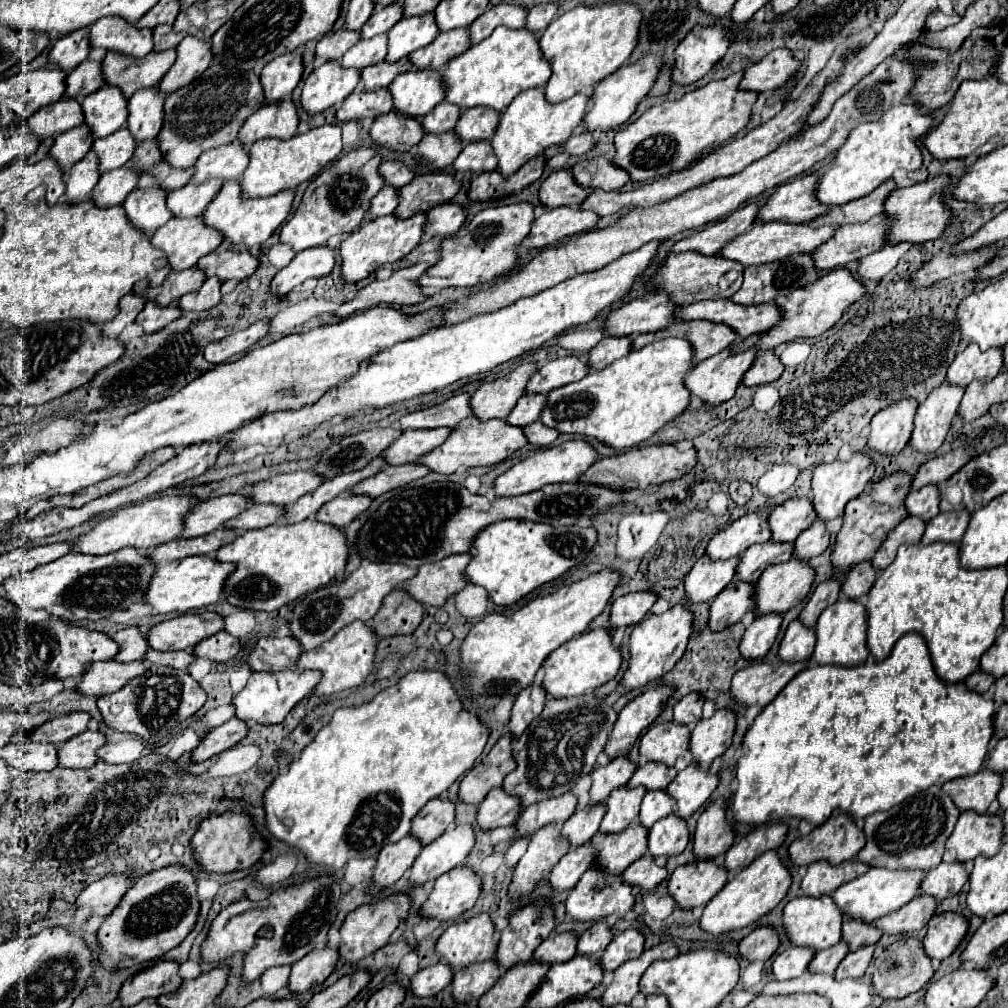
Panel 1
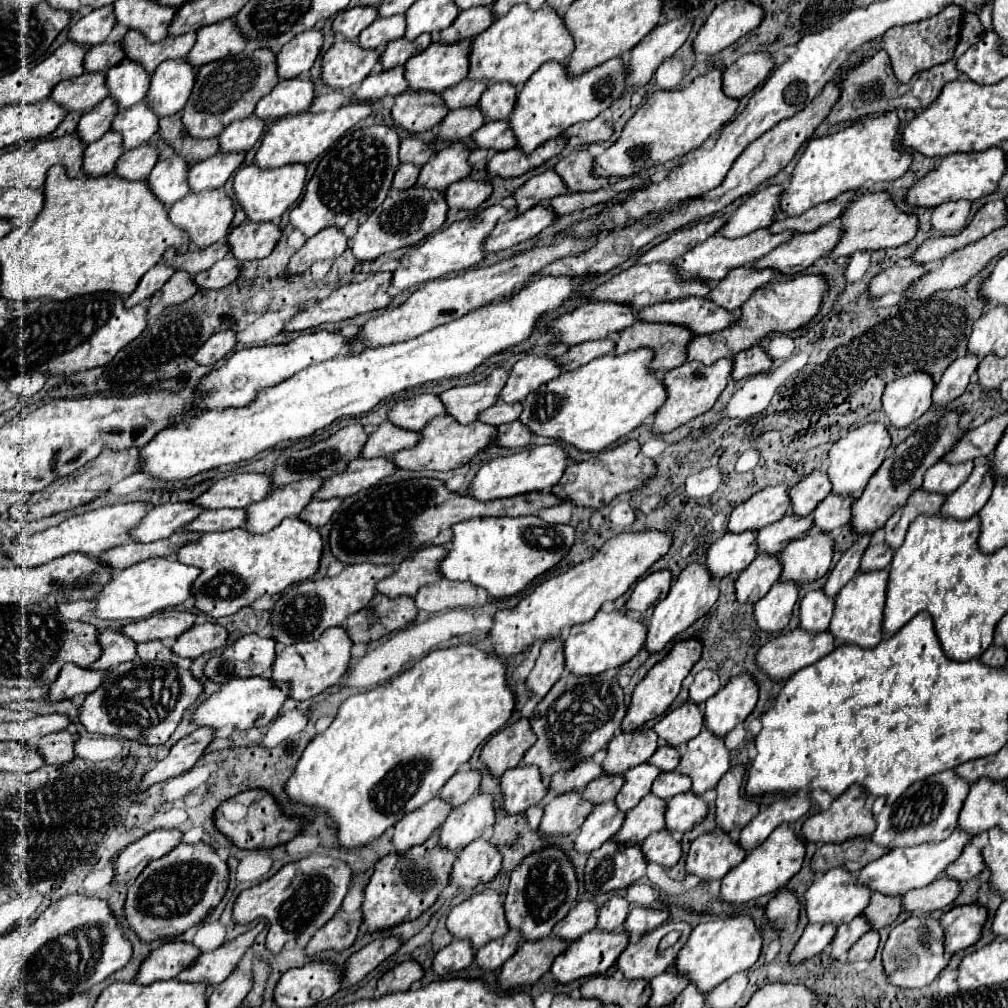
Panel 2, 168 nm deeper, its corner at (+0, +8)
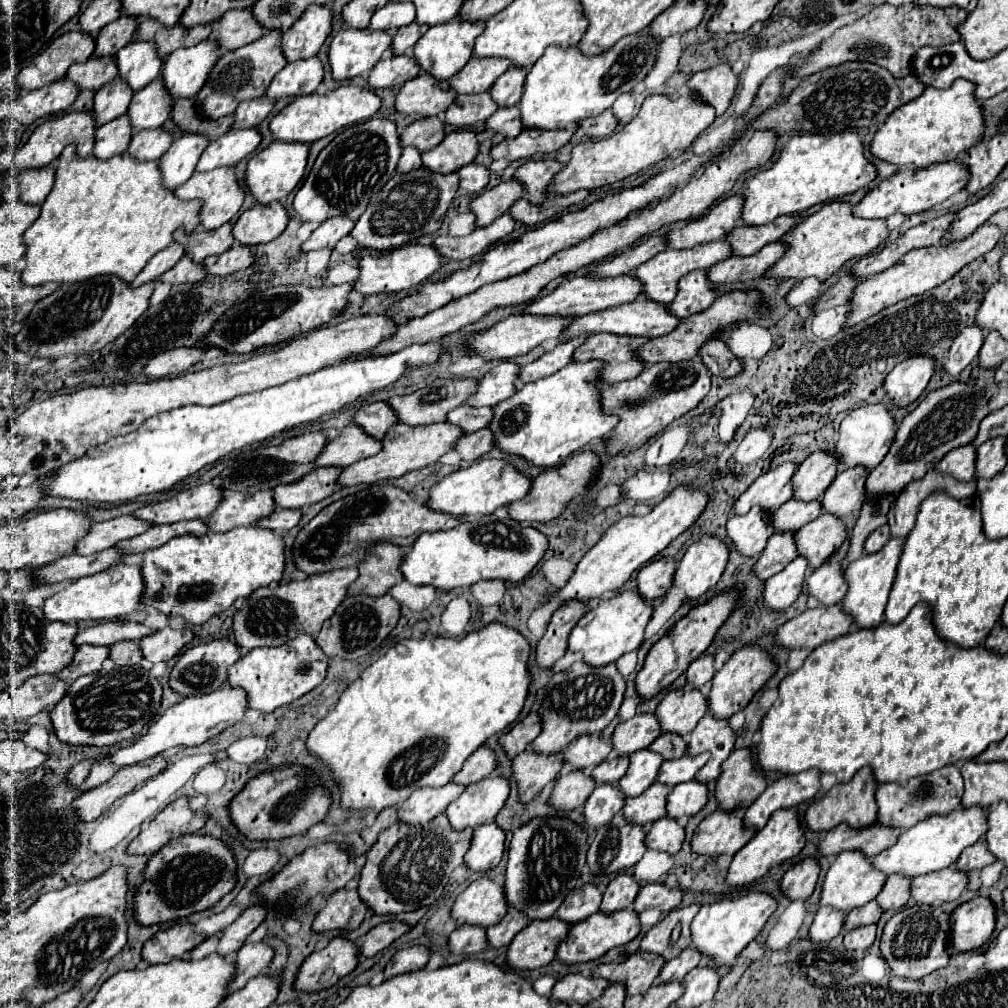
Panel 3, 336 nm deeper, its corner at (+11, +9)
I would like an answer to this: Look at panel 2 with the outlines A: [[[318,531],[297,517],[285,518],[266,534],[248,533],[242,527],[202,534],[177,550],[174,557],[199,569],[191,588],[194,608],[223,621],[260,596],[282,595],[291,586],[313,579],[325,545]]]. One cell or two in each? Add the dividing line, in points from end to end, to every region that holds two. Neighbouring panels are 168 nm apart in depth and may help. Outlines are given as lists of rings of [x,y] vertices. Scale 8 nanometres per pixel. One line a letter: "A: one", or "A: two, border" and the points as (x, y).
A: one

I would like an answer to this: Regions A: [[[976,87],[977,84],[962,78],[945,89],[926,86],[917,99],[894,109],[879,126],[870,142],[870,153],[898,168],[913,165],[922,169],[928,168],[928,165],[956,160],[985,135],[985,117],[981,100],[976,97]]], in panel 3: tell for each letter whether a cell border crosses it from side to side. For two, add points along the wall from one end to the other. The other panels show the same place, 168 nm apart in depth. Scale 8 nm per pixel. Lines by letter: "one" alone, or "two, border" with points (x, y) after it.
A: one

